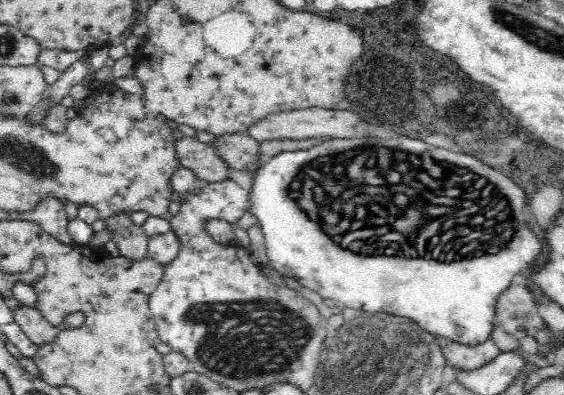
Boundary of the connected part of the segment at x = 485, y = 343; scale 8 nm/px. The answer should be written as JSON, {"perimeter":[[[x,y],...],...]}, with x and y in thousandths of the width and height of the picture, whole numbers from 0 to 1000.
{"perimeter":[[[865,851],[844,871],[826,871],[814,861],[787,861],[785,886],[793,906],[793,927],[824,927],[844,932],[876,906],[887,891],[879,866]]]}

